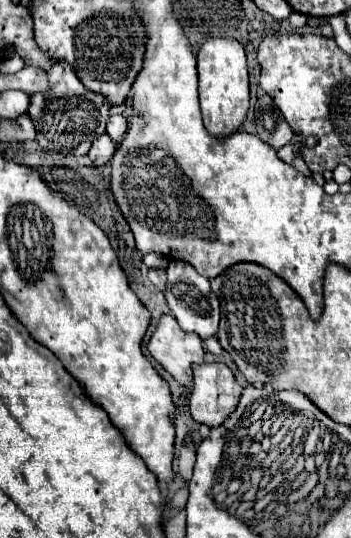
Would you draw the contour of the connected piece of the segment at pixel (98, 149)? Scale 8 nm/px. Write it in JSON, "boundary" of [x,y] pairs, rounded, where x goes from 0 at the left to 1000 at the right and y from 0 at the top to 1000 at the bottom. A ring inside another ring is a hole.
{"boundary":[[[293,247],[293,255],[271,258],[271,270],[259,270],[254,292],[259,292],[259,299],[265,299],[271,307],[299,307],[299,303],[322,292],[328,277],[333,277],[333,273],[328,273],[328,266],[316,262],[316,255],[305,255],[305,251]]]}

